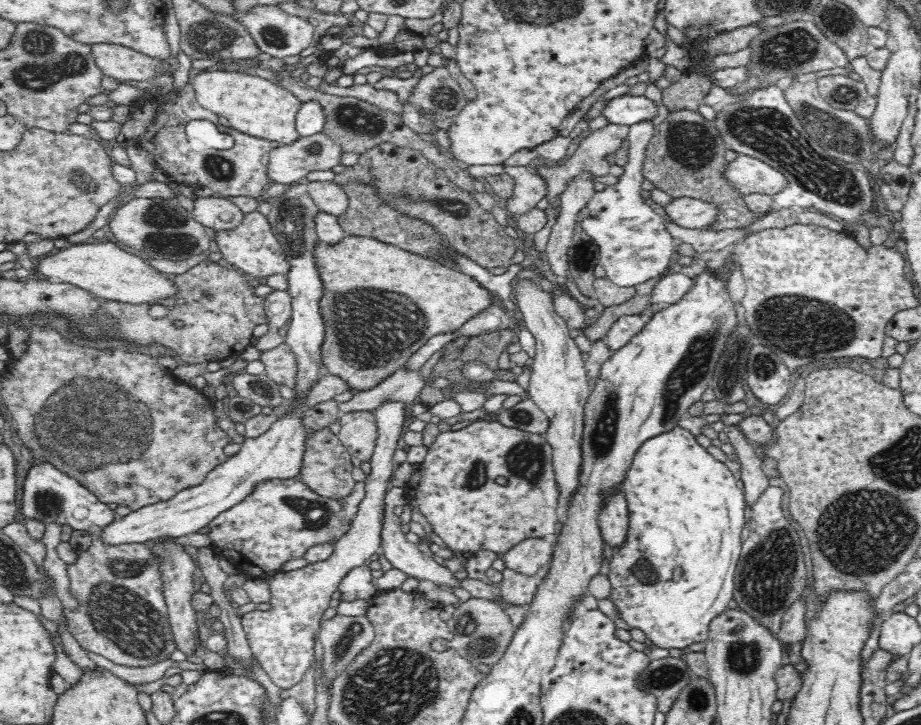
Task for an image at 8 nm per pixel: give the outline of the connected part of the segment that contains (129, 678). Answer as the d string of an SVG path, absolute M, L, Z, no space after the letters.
M86 652L86 655L88 655L98 667L108 669L112 674L119 676L127 683L132 683L132 685L150 684L168 675L171 671L196 670L201 674L207 671L207 667L204 663L195 664L188 660L177 662L168 658L168 660L164 660L164 662L158 662L158 664L151 664L150 666L128 667L114 664L111 660L94 652Z

